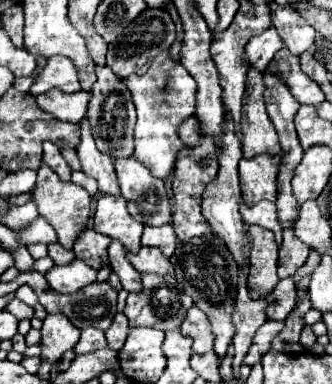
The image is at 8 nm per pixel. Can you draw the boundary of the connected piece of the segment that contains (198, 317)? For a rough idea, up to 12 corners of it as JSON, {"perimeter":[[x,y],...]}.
{"perimeter":[[198,307],[188,309],[180,331],[196,353],[212,351],[214,335]]}

